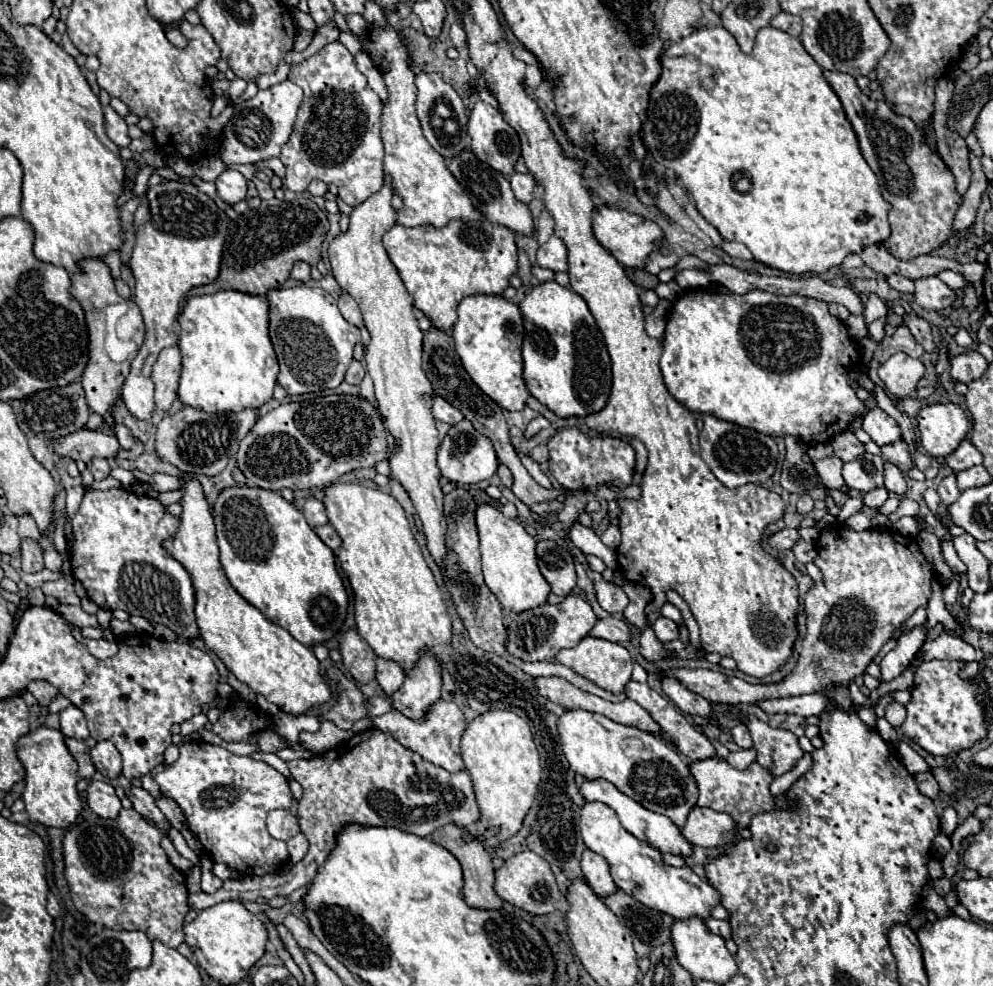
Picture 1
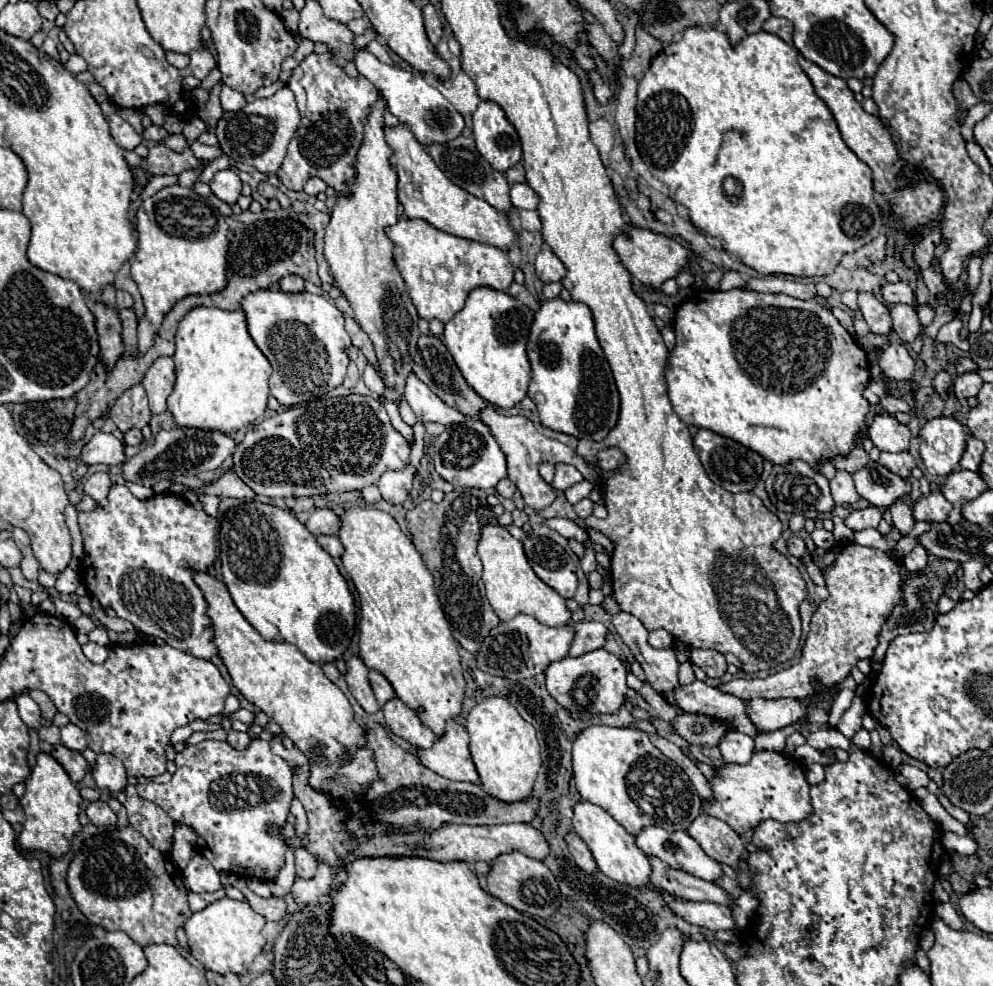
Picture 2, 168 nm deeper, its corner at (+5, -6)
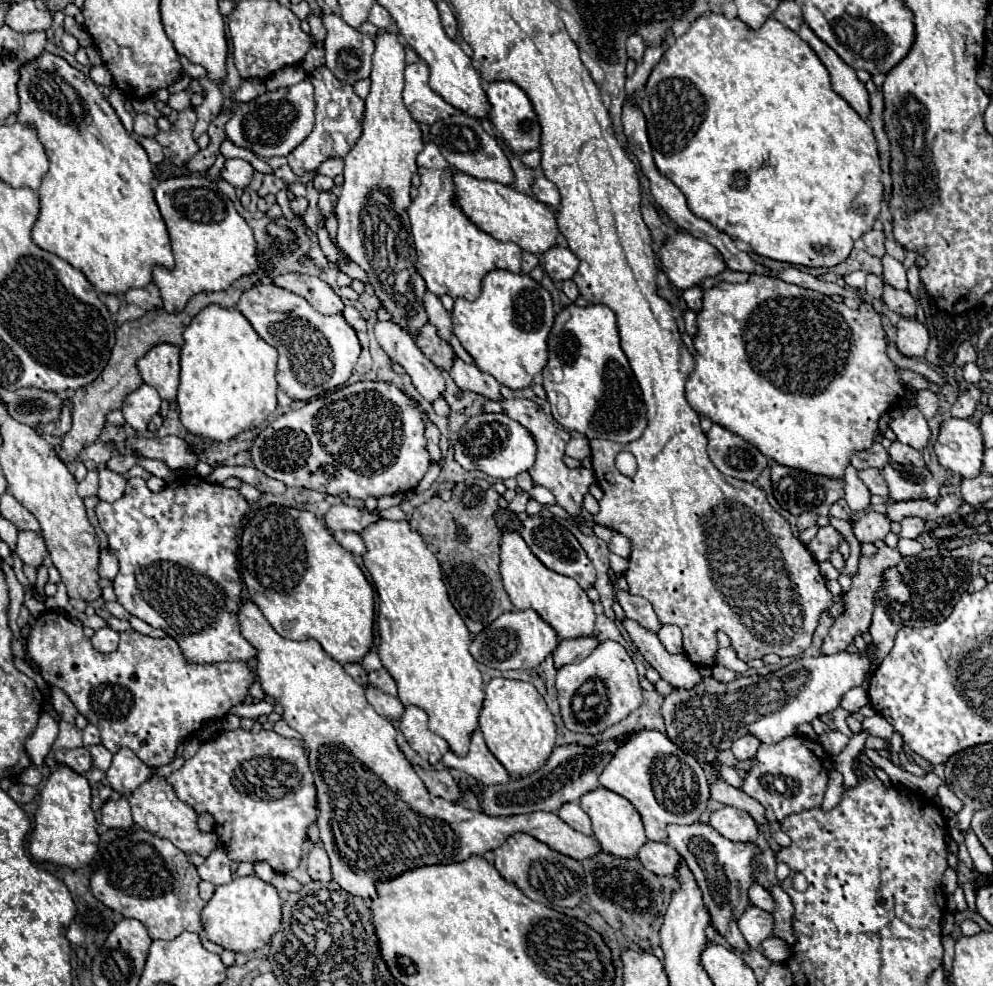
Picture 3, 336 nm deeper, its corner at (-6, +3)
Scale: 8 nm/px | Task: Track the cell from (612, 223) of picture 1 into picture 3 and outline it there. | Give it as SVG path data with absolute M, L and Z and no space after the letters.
M675 234L661 246L661 260L673 286L687 290L699 286L701 280L727 270L721 252L707 240L691 234Z

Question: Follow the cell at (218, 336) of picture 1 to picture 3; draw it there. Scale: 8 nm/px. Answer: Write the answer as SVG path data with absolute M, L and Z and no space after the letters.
M207 306L203 308L183 332L181 346L181 384L177 392L179 420L195 436L211 442L227 442L237 434L257 428L277 408L277 350L269 346L255 330L249 320L237 308Z

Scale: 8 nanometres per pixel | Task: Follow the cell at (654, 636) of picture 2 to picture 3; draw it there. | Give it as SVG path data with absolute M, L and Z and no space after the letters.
M661 626L661 630L657 632L657 636L659 636L661 644L667 648L669 654L683 654L679 626Z

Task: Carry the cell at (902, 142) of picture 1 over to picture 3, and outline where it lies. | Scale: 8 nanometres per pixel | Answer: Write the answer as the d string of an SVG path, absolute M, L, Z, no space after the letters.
M803 22L799 32L797 32L811 48L813 52L819 56L819 60L825 64L825 68L829 70L831 74L831 84L833 84L833 90L843 96L851 108L855 112L861 114L861 118L867 118L869 116L869 94L867 94L867 88L865 84L857 78L855 70L851 66L847 66L833 48L829 48L823 40L819 40L815 36L815 32Z

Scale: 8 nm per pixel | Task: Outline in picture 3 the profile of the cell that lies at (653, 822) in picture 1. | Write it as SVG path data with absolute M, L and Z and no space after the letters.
M691 824L691 826L667 826L667 844L671 844L693 870L697 884L703 892L703 902L711 914L711 926L737 950L749 952L749 946L739 932L739 918L751 906L747 890L755 884L753 862L759 854L759 846L753 842L731 842L723 838L709 824Z

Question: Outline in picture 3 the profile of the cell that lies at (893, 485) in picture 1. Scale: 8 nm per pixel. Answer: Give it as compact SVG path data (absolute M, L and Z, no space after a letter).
M903 518L903 520L901 520L901 526L903 526L901 536L915 540L915 538L923 532L925 522L921 522L921 518Z

